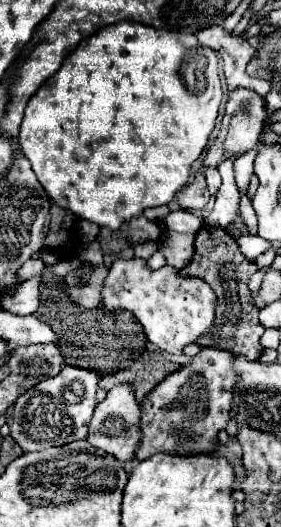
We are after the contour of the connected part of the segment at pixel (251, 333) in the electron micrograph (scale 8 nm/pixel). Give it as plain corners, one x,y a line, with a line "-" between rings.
202,225
196,233
194,241
196,253
190,265
180,269
180,275
184,277
202,277
210,283
214,293
218,295
218,307
216,307
216,321
210,333
206,333
198,345
202,347
218,347
226,349
236,355
246,355
248,359
256,361
262,355
262,347
258,343
260,335
264,333
264,327
260,327
260,321
256,319
258,309
252,303
250,289
248,289
248,279
258,271
254,263
250,263
238,249
236,239
228,235
226,229
222,227
208,227

